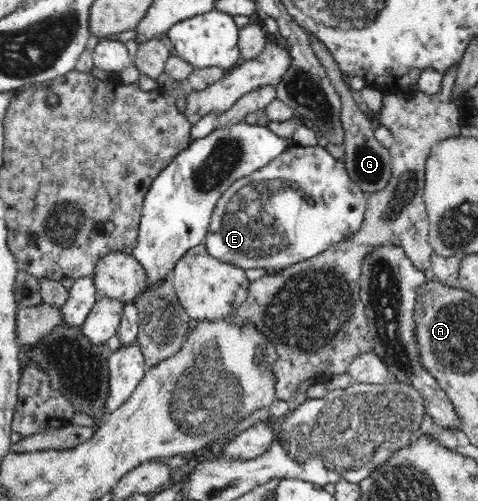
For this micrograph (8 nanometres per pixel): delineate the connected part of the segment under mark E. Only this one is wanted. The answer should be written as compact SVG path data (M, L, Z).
M293 144L289 148L284 149L278 157L274 157L270 163L267 163L262 169L251 173L248 177L243 177L235 181L216 202L216 207L211 215L208 233L204 239L204 246L210 255L218 258L222 262L238 266L244 272L250 269L264 269L265 271L275 271L288 269L292 264L299 261L310 259L319 253L326 251L330 246L342 241L353 233L356 233L362 225L364 219L364 211L366 207L367 194L360 189L360 186L349 176L346 171L345 163L342 159L334 158L325 147L302 147Z

